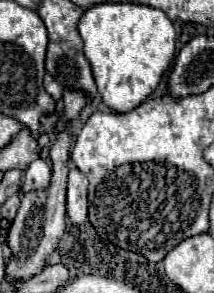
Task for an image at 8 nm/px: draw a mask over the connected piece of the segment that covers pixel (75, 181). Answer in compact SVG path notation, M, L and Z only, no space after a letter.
M71 167L67 181L67 215L73 225L83 225L87 221L87 177Z

